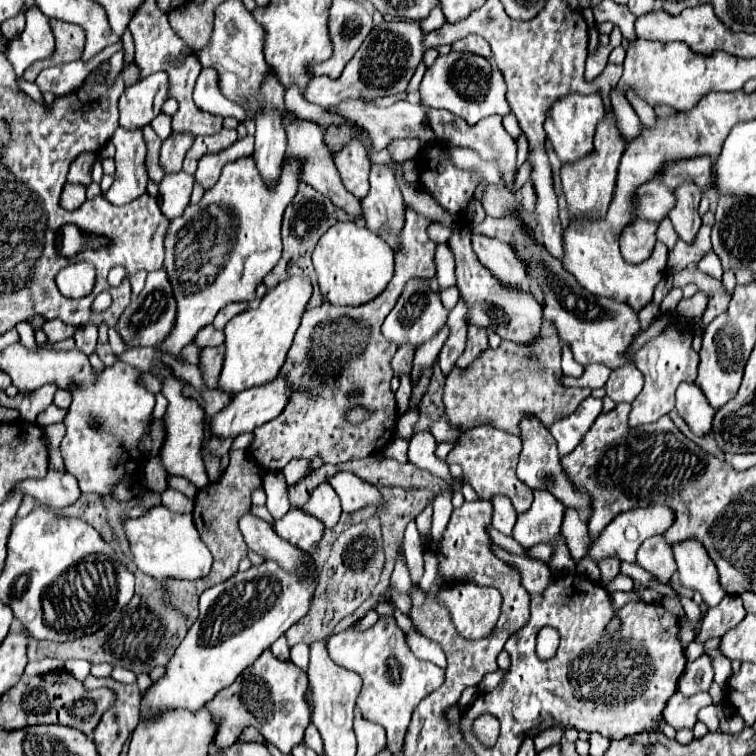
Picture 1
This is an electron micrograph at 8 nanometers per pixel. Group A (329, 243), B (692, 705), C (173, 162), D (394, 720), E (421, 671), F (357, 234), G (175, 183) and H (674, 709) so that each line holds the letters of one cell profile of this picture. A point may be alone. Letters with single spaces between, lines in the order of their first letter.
A F
B H
C
D E
G

